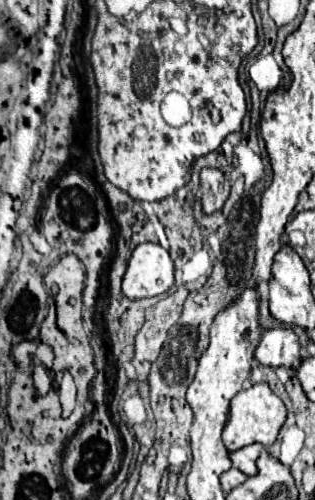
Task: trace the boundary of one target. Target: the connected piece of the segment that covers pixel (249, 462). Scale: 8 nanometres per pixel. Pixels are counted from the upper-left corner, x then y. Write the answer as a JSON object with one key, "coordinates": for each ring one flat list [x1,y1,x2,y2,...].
{"coordinates":[[249,444,249,446,245,446,245,448,239,448,239,450,231,452,229,458,231,458,231,462,233,462,235,468,239,468,239,470,241,470,243,474,247,474,247,476,253,476,253,474,257,472,255,460,259,458,261,448,263,448,261,444]]}

